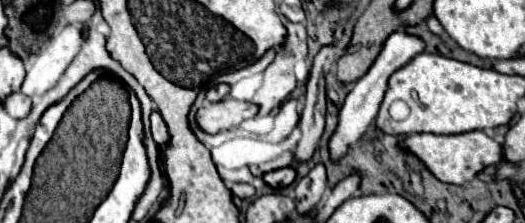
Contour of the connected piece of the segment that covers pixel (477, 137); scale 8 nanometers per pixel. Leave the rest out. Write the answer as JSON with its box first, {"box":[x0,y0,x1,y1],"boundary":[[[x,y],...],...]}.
{"box":[399,130,501,184],"boundary":[[[481,130],[449,134],[449,136],[411,134],[399,140],[399,148],[417,156],[437,180],[447,182],[447,184],[463,184],[467,180],[473,180],[477,172],[481,172],[485,166],[495,166],[501,162],[501,144],[497,144],[493,138],[489,138]]]}

